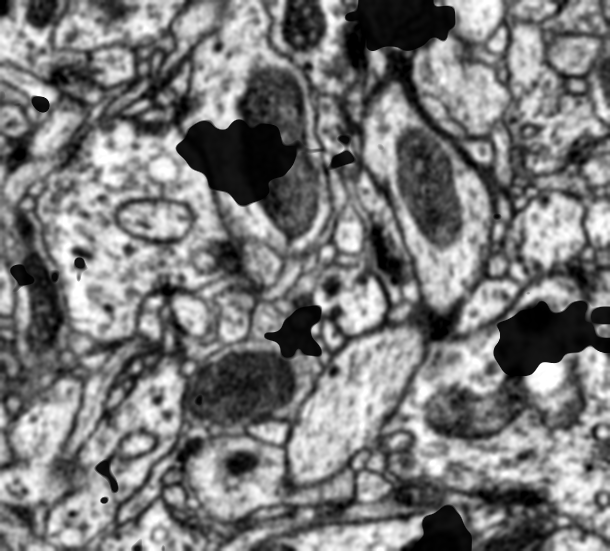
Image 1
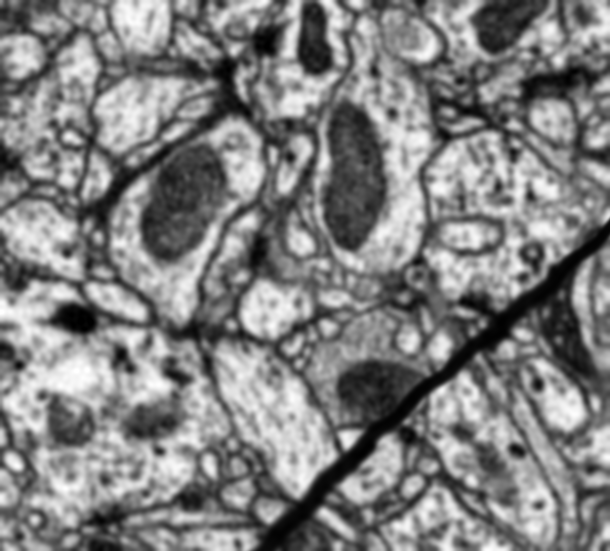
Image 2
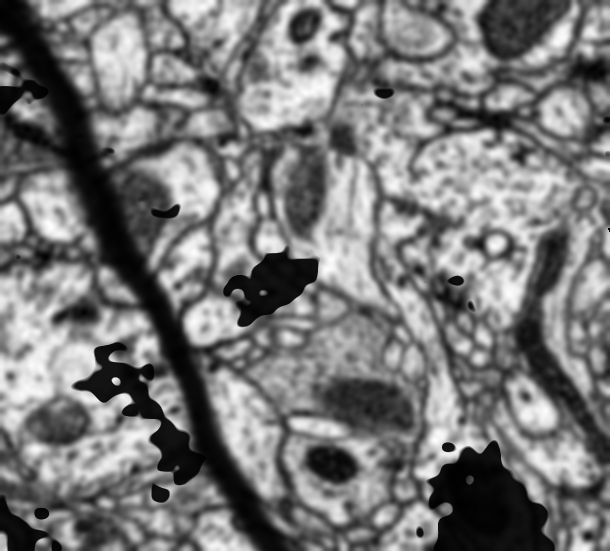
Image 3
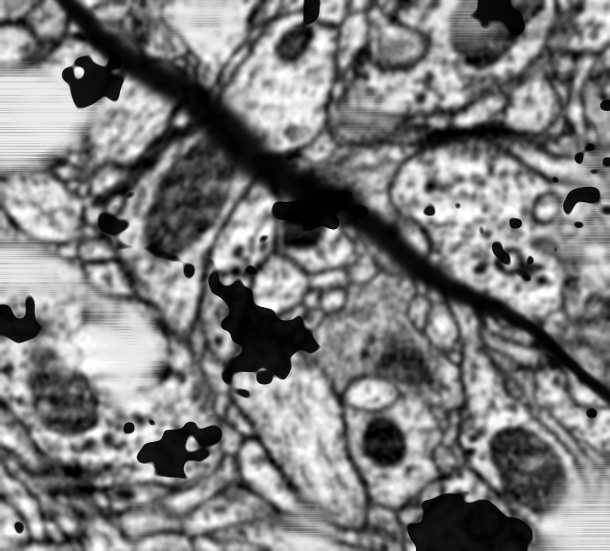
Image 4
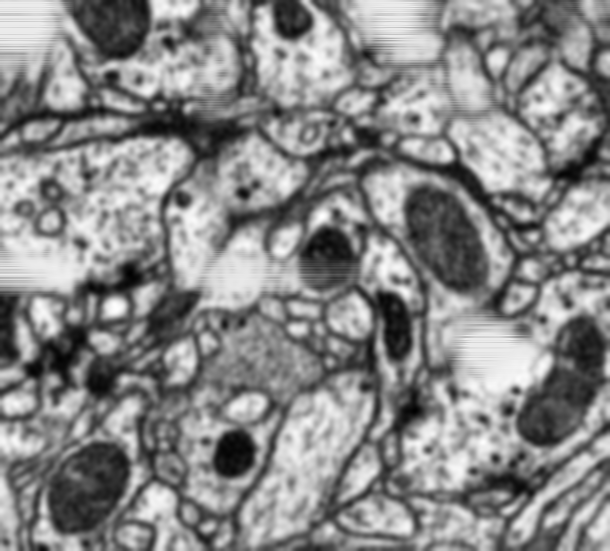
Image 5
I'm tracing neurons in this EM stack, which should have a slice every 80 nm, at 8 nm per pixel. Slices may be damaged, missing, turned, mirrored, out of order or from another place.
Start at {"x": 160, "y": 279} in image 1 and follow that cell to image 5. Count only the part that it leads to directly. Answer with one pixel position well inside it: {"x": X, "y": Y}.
{"x": 114, "y": 191}

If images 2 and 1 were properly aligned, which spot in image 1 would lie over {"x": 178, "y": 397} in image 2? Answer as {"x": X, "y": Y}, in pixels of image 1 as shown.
{"x": 439, "y": 397}

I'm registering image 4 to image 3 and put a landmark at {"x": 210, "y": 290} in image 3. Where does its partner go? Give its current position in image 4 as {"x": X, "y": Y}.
{"x": 275, "y": 242}

